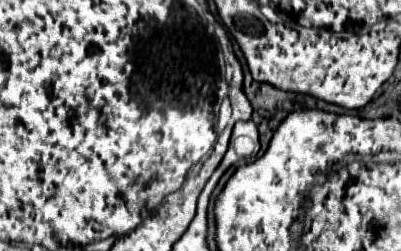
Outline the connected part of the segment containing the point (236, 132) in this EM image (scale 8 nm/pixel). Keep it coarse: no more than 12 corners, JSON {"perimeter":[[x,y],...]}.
{"perimeter":[[236,122],[232,130],[232,138],[248,134],[258,136],[256,124],[250,122]]}

